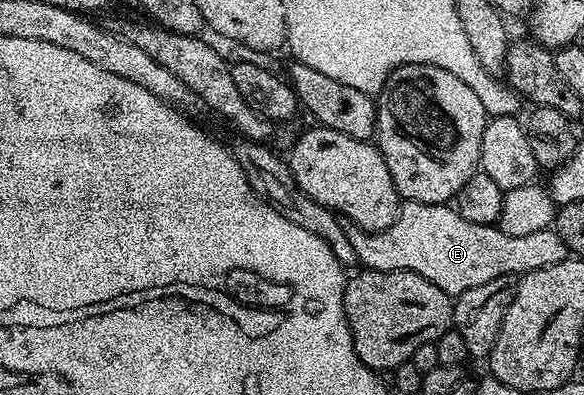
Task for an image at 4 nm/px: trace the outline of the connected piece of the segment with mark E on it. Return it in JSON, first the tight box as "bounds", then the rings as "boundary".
{"bounds":[347,201,568,295],"boundary":[[[408,201],[402,206],[399,217],[384,233],[365,233],[354,227],[347,229],[349,243],[359,256],[359,265],[367,269],[376,269],[392,273],[393,271],[407,271],[416,273],[429,279],[441,291],[458,295],[469,291],[469,287],[481,287],[481,283],[489,283],[489,279],[497,279],[501,275],[515,277],[525,273],[532,273],[541,267],[553,267],[553,263],[568,260],[567,245],[557,235],[554,228],[536,231],[533,235],[519,235],[513,237],[505,235],[495,225],[478,225],[469,223],[469,219],[461,219],[461,215],[450,204],[422,205],[416,201]]]}

